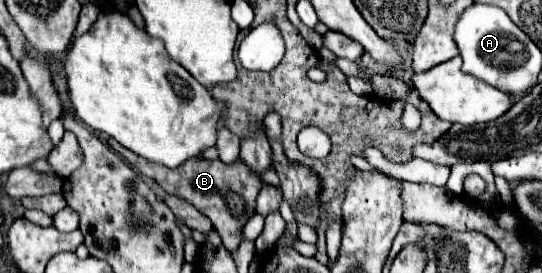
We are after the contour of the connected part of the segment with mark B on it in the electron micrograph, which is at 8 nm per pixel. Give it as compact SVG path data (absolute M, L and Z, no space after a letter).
M108 138L108 144L120 154L124 156L134 168L138 168L144 176L156 180L168 194L180 196L188 202L192 202L196 206L196 210L200 210L204 216L208 216L212 220L214 230L220 234L226 250L236 252L242 238L242 230L244 224L254 216L256 212L256 196L258 190L262 188L262 180L252 172L250 166L246 166L244 160L236 160L232 164L224 164L222 160L206 160L206 158L190 158L186 160L182 166L170 170L166 166L158 166L138 154L134 154L128 148L122 148L120 142L116 142L114 138Z

